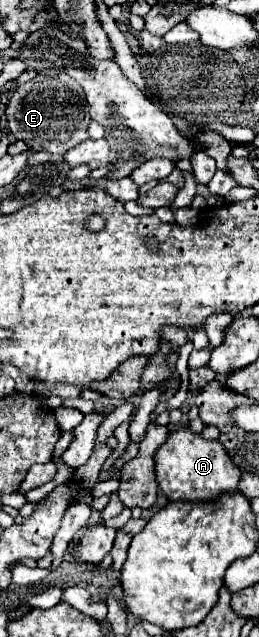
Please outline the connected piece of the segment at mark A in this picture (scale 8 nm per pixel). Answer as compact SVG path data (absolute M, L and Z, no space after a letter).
M178 429L156 451L156 479L168 501L214 503L220 495L238 491L242 471L228 459L228 453L218 441L206 441L190 429Z

